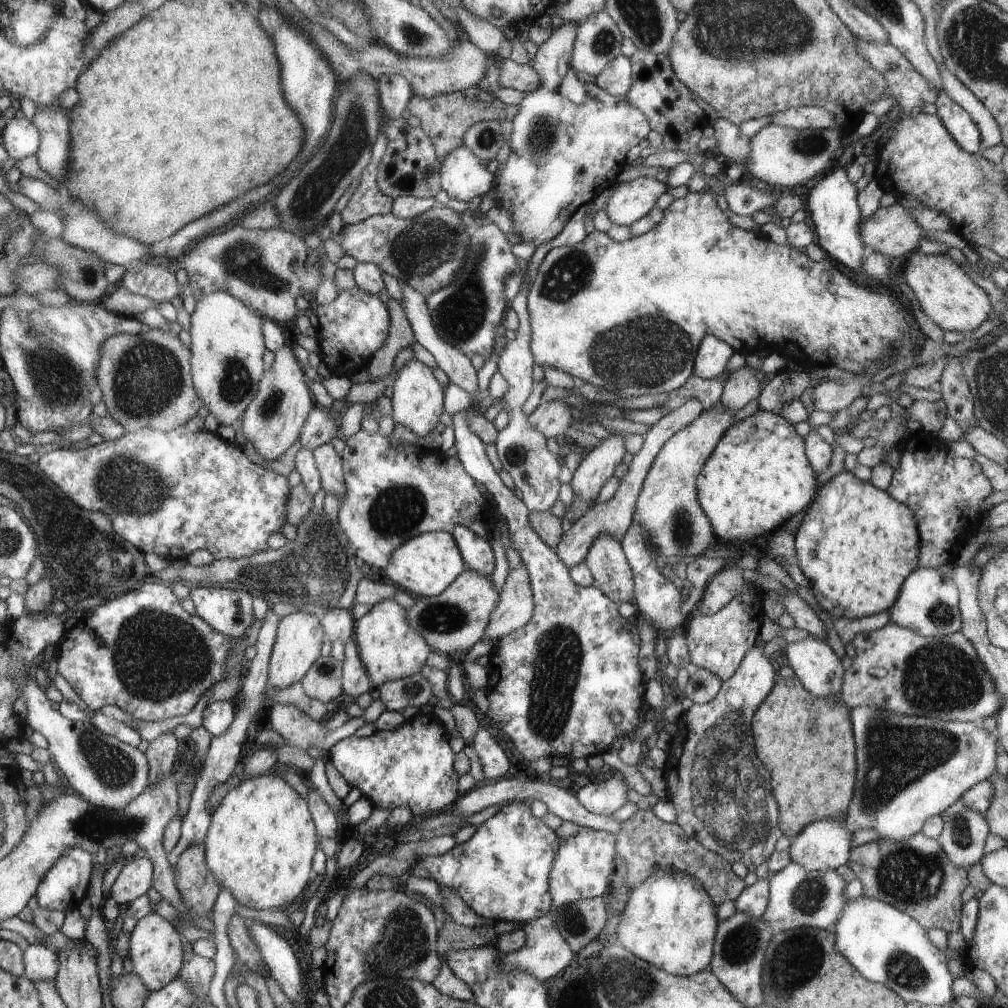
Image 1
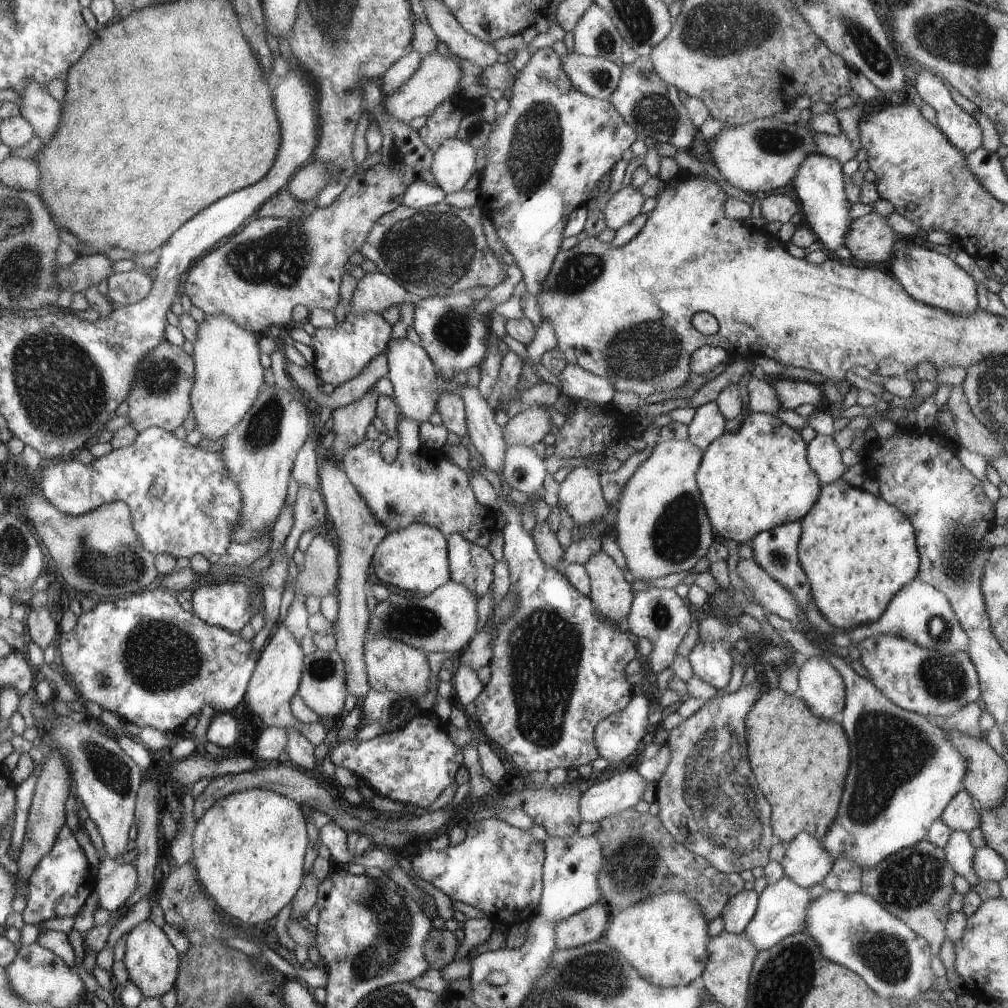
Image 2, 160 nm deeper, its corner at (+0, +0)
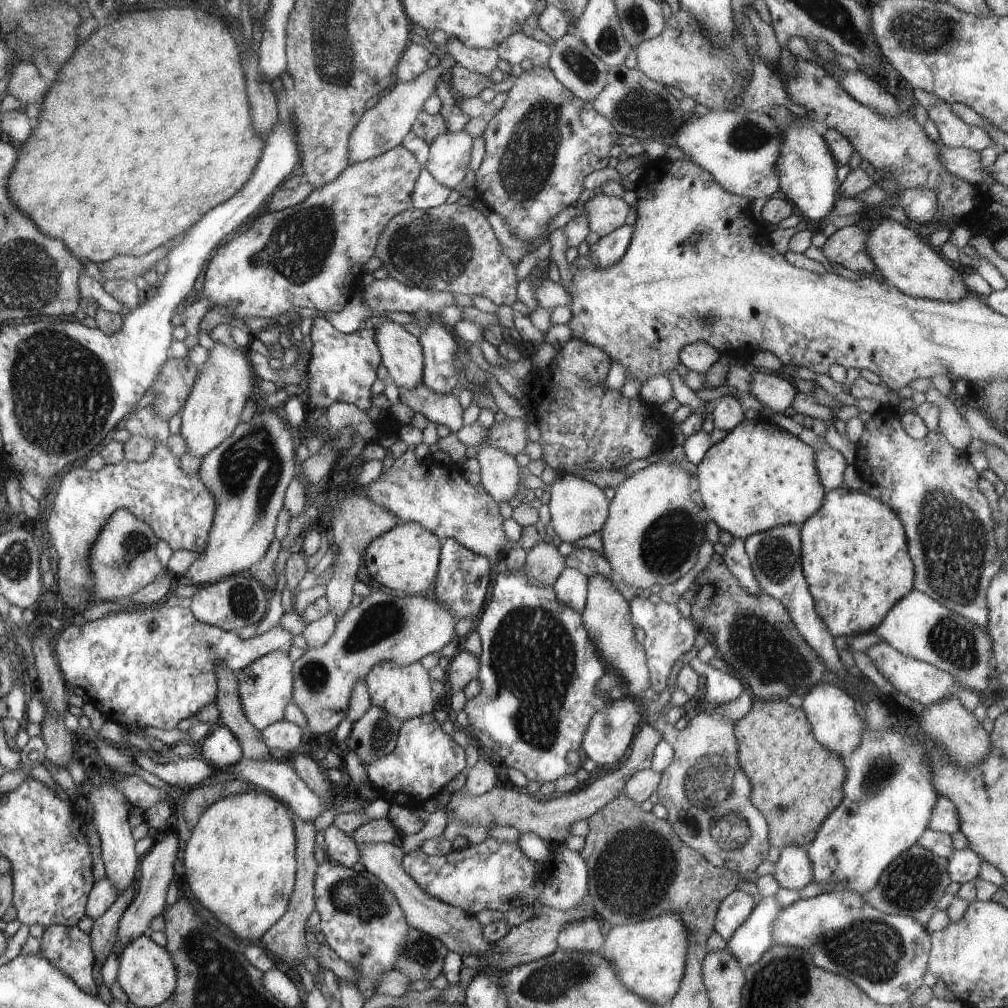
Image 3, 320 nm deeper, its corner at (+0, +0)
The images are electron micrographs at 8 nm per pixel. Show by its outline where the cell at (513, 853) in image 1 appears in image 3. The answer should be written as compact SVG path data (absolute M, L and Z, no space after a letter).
M487 837L480 844L469 843L464 849L452 851L446 856L429 856L420 849L405 854L401 863L406 874L425 893L472 915L484 908L515 913L523 906L533 905L538 898L536 883L539 880L534 870L535 862L522 854L517 842L497 842Z

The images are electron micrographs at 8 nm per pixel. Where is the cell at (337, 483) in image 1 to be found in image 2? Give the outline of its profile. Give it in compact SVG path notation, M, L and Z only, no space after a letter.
M322 459L318 468L318 488L324 498L329 526L336 530L338 538L338 584L336 594L338 598L338 618L334 623L336 631L338 654L345 662L345 676L348 680L348 690L360 701L363 700L371 690L367 680L366 664L363 656L370 624L370 612L367 601L370 590L368 575L370 573L371 561L376 551L376 546L389 534L388 528L378 522L372 514L368 504L362 500L358 490L348 479L346 472L329 459Z

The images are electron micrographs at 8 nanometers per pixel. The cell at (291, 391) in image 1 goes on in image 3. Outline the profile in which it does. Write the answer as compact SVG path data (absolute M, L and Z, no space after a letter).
M264 409L258 410L248 422L238 425L220 446L201 460L199 478L213 494L217 512L213 516L206 548L199 552L198 559L188 568L184 582L200 586L221 581L230 575L240 574L242 570L248 571L266 554L275 539L278 512L283 508L286 489L296 476L295 450L292 429L274 412Z

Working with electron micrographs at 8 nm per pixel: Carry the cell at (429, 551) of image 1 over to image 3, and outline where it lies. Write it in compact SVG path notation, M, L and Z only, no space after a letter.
M403 522L375 538L366 547L363 556L368 574L378 584L396 592L404 592L404 595L422 595L422 592L426 592L432 582L436 581L440 560L441 550L437 535L415 522Z

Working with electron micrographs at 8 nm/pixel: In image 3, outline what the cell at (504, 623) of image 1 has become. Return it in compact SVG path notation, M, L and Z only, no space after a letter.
M465 649L457 652L450 658L449 665L445 671L448 671L447 691L449 694L457 691L464 691L467 684L476 680L479 673L479 658L474 657Z

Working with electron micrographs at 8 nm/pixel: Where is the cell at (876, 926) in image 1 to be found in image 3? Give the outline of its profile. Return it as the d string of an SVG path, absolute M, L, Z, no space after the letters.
M839 887L829 893L822 892L815 897L798 899L784 907L775 918L773 942L810 953L814 966L840 974L844 978L848 976L874 1002L888 1006L908 1001L910 994L924 984L923 976L927 972L932 948L931 934L917 920L902 915L884 914L866 902L862 895Z

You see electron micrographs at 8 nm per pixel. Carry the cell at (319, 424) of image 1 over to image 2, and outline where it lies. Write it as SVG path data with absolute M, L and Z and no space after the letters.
M320 437L308 438L302 448L298 450L298 455L294 460L292 468L292 478L299 486L308 486L308 488L318 488L318 468L320 461L318 459L318 450L320 450Z

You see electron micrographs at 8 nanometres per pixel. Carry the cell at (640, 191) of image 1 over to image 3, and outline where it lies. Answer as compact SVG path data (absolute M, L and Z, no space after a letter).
M604 193L592 196L583 206L584 210L588 211L590 233L599 237L624 225L631 208L622 198L607 196Z

